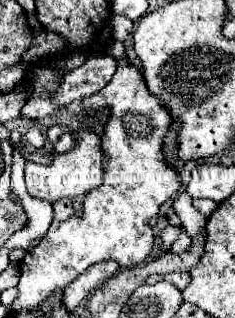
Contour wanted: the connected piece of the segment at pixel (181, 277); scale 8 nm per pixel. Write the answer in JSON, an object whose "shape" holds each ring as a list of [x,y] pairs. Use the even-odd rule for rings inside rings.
{"shape":[[[173,272],[173,274],[165,274],[165,280],[171,282],[173,286],[177,286],[179,290],[183,290],[189,284],[189,274],[187,272]]]}

